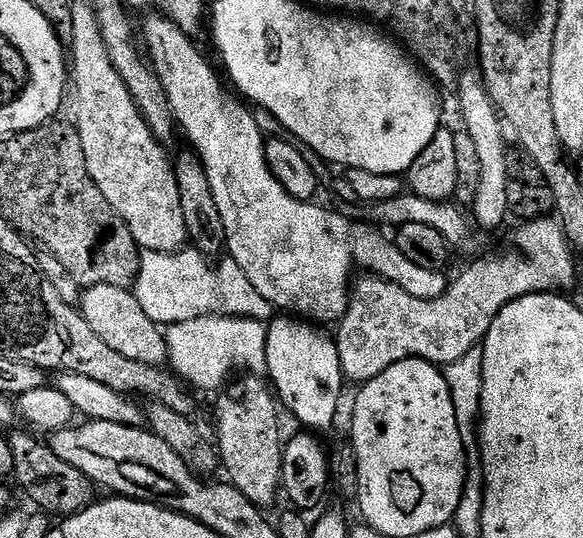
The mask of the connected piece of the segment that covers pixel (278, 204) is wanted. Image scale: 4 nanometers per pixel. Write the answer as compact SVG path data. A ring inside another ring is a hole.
M145 16L148 17L144 20L144 28L142 24L143 47L166 90L166 98L170 98L170 106L176 116L179 131L188 135L187 143L199 156L205 168L215 205L222 214L227 255L234 262L238 262L238 266L242 266L254 290L258 290L258 294L262 294L262 298L266 298L266 302L270 302L273 309L315 322L320 326L335 325L348 309L350 285L353 283L352 271L355 270L356 264L365 268L368 271L365 273L373 277L402 286L402 290L406 290L406 294L414 294L414 298L433 300L448 289L450 280L444 272L425 270L415 262L410 262L410 258L406 258L406 254L398 250L395 242L389 237L387 240L386 237L379 236L375 227L366 228L362 224L351 224L340 212L331 212L330 209L316 204L317 202L299 200L291 196L282 186L282 182L274 178L266 162L266 137L258 130L255 115L229 91L221 73L217 69L216 73L208 65L207 58L196 49L196 44L192 41L195 39L182 31L168 16Z

